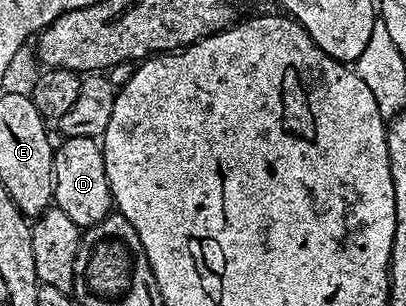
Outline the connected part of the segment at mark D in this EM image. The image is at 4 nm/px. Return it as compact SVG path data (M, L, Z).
M71 137L65 139L62 144L62 147L59 147L53 157L53 197L55 206L63 209L63 213L67 213L67 217L71 217L71 221L75 221L77 227L82 229L94 227L99 221L106 219L115 207L113 194L107 181L105 153L102 144L91 137Z

